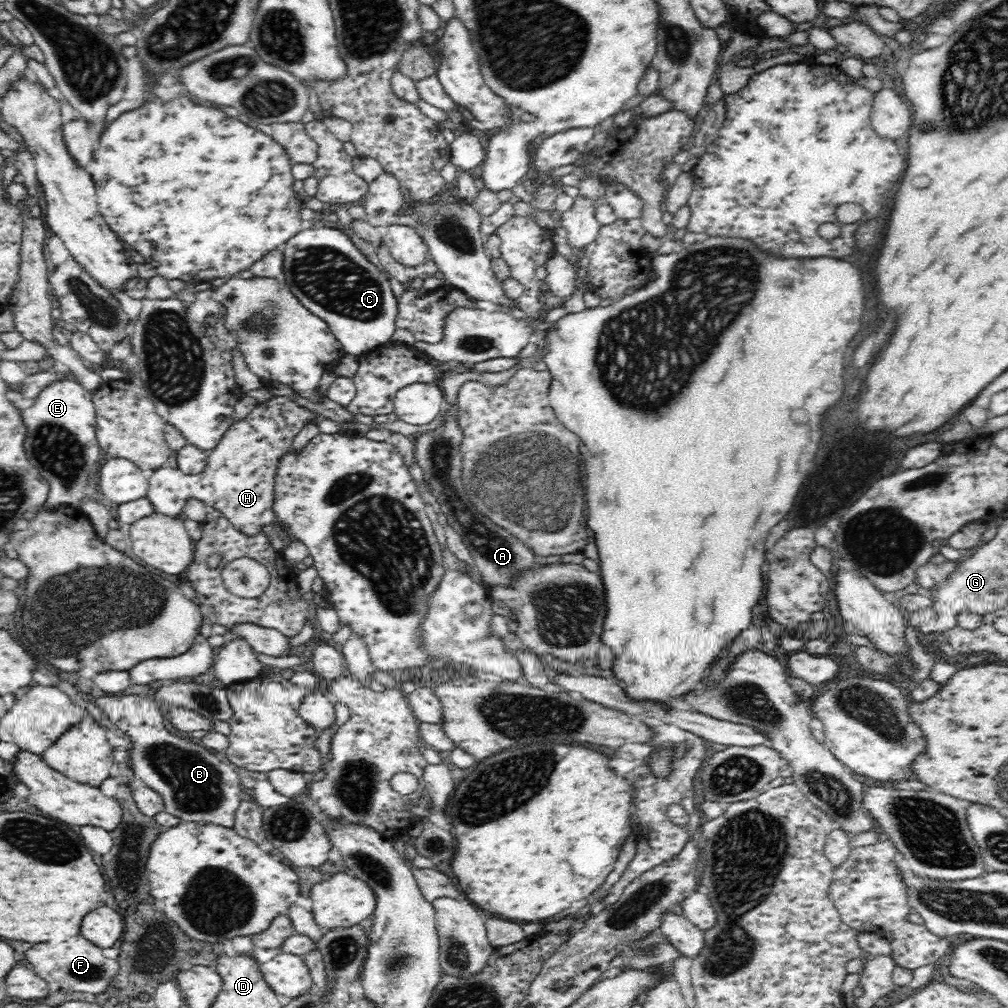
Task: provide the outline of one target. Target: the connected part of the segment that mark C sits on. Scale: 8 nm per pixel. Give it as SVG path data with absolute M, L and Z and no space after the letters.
M308 227L289 238L281 247L286 285L312 314L328 324L346 353L359 356L390 342L397 327L399 300L389 285L388 273L380 271L346 233L332 227Z

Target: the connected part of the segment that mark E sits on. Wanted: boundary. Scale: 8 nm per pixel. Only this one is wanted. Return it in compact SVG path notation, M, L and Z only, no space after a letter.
M71 377L54 379L49 385L33 399L32 406L20 411L26 427L26 456L50 482L50 494L44 505L78 507L84 496L88 496L84 492L88 486L88 476L96 470L98 458L101 457L101 446L95 437L95 404L91 399L92 394Z

